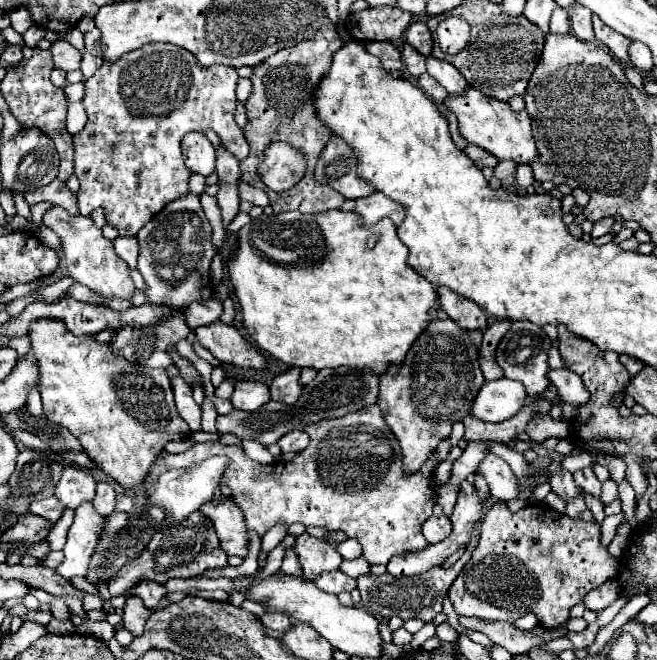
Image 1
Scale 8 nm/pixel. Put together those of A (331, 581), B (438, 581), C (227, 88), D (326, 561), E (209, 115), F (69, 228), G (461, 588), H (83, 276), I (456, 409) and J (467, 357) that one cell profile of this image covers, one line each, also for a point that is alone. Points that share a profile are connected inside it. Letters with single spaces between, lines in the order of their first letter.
A
B
C E
D
F H
G
I J

